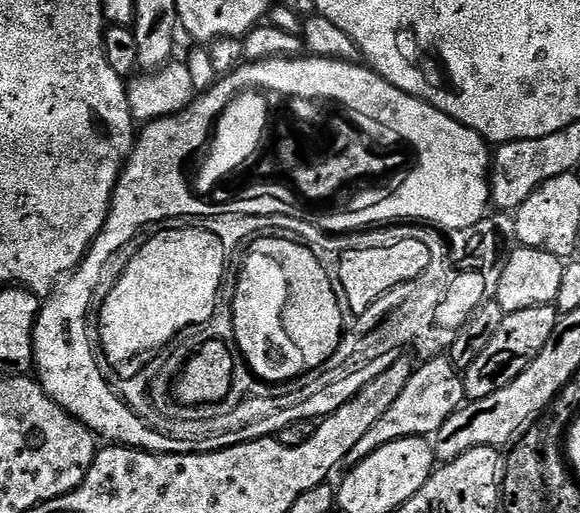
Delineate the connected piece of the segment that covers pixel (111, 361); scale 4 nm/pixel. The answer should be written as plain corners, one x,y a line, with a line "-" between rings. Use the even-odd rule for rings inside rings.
326,54
273,56
270,60
252,60
249,62
243,62
226,75
219,75
215,84
212,85
208,91
195,95
194,100
191,101
190,105
183,109
182,112
178,112
172,116
164,116
156,120
151,120
141,129
141,131
137,133
134,141
134,148
130,151
130,157
126,160
125,164
122,165
122,173
118,176
118,184
115,186
114,196
110,200
110,213
104,222
101,234
94,239
90,249
86,251
86,257
82,260
82,263
79,264
73,272
69,273
69,275
59,283
58,287
55,288
49,296
45,297
43,306
38,311
38,321
34,327
33,362
33,367
36,369
36,372
38,368
38,373
36,373
38,383
42,385
43,390
47,392
47,394
52,397
69,416
75,416
75,418
78,419
78,421
81,422
88,431
94,433
95,437
102,439
103,436
103,438
106,439
103,441
109,442
111,445
121,446
124,448
140,448
144,452
152,452
155,454
170,454
174,452
173,441
174,428
176,428
176,424
180,426
180,424
212,424
212,422
216,422
216,420
210,420
210,422
190,422
190,420
188,420
188,422
168,422
168,426
166,426
166,428
149,428
149,426
147,426
145,422
143,422
140,417
138,417
138,415
128,407
128,405
126,405
127,402
134,402
140,410
144,410
144,402
142,402
142,386
146,386
146,380
124,380
124,378
128,378
128,374
130,374
130,372
134,374
134,370
138,370
138,366
142,366
142,364
152,356
152,352
154,352
154,350
158,350
158,348
166,342
166,338
170,338
170,336
172,336
180,326
190,324
190,322
198,322
198,320
206,320
206,318
210,318
210,316
216,312
216,306
218,306
218,310
220,310
220,316
230,316
230,313
235,308
234,294
222,294
222,296
218,296
218,290
225,290
226,288
236,289
240,286
240,274
242,273
246,261
254,260
260,254
256,250
256,242
262,242
262,238
264,238
264,236
270,236
272,232
276,232
276,226
278,226
278,228
304,228
304,224
296,218
289,218
288,220
230,220
230,224
198,224
198,226
202,226
202,234
200,234
200,230
198,230
198,232
190,232
192,228
189,227
176,227
176,232
170,232
172,236
170,236
168,244
166,244
166,230
161,230
155,236
148,237
147,240
136,249
134,256
127,262
127,268
124,269
123,274
120,275
119,281
115,284
115,288
112,289
110,293
106,294
104,299
101,301
103,304
102,313
98,316
98,340
102,343
102,356
106,359
106,376
102,373
102,368
98,365
97,358
94,357
94,344
90,341
90,324
86,321
90,316
90,307
92,307
94,302
96,302
96,297
98,296
94,291
94,286
98,283
98,276
101,276
101,263
104,262
106,256
109,256
109,254
114,252
115,248
118,248
119,244
129,243
129,238
134,235
135,229
138,229
139,225
146,224
146,221
158,220
164,216
181,215
184,212
192,213
203,211
203,206
198,204
198,201
193,200
193,196
190,196
190,192
186,189
186,183
182,178
182,163
185,163
186,156
190,154
190,151
194,151
194,148
198,148
198,145
203,144
202,140
205,140
206,130
218,122
218,119
224,114
226,107
233,102
241,92
248,92
251,90
261,90
266,94
275,92
278,96
288,96
288,98
293,98
294,100
299,98
300,95
338,97
338,100
345,103
345,108
348,108
348,118
350,118
352,122
362,122
362,134
364,134
364,130
366,130
366,140
370,140
370,142
378,144
378,152
380,152
380,158
378,158
378,161
380,163
387,163
392,166
392,158
406,158
406,140
414,141
414,144
416,144
418,148
421,148
421,168
418,170
417,174
413,175
409,183
404,183
406,188
402,188
402,196
394,196
394,200
386,200
386,204
382,204
382,208
370,208
370,212
364,212
362,216
355,218
339,217
337,221
326,224
325,231
327,233
332,232
330,234
340,234
336,232
344,232
343,234
353,234
357,233
359,230
366,230
370,227
385,223
382,221
388,219
390,219
388,220
390,222
421,222
423,225
433,226
435,229
446,230
446,228
451,228
454,232
464,231
463,233
465,233
467,230
473,229
474,225
484,219
487,215
486,207
488,209
491,207
491,145
485,138
483,138
483,136
476,134
476,130
472,130
468,126
464,126
460,122
456,122
448,114
438,116
438,112
434,112
434,106
429,104
426,98
418,98
416,94
410,94
408,88
402,88
401,85
395,86
393,82
387,82
385,73
383,73
381,69
378,69
378,64
374,64
366,60
362,63
351,62
348,60
332,60
329,55
-
166,246
168,246
168,248
188,248
188,252
182,252
182,250
180,250
180,252
166,252
166,250
164,250

